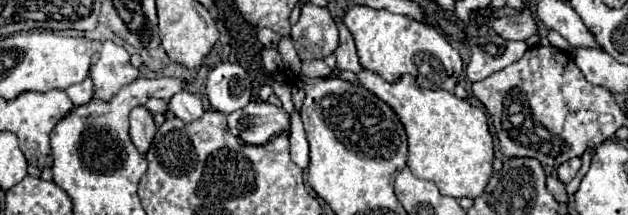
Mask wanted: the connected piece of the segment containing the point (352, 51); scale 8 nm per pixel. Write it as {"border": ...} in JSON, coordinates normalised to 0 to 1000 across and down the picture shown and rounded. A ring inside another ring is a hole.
{"border":[[[535,84],[535,112],[538,112],[538,140],[541,140],[541,195],[532,233],[532,260],[535,260],[535,316],[538,326],[557,326],[564,344],[570,344],[576,326],[573,288],[570,288],[570,260],[567,260],[567,214],[564,214],[564,186],[561,186],[561,158],[554,149],[554,130],[541,102],[541,84]]]}

